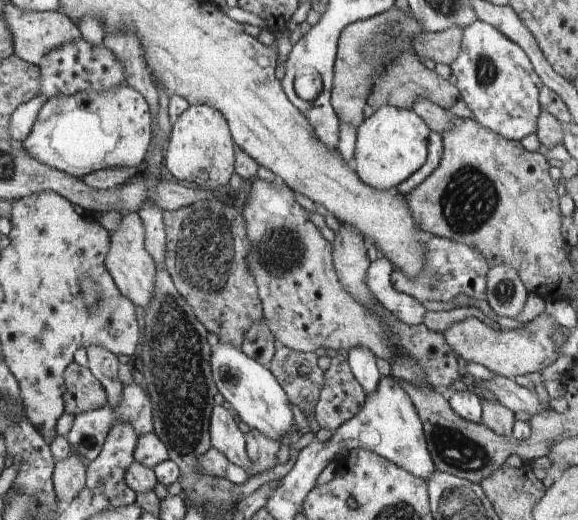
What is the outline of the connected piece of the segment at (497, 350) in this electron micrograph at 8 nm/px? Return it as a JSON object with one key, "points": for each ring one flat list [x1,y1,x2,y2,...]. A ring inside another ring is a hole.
{"points":[[547,311,540,313,524,327,513,330,496,329,484,318,471,316,465,320,455,323,444,331,446,343,454,349,466,361,482,364,494,374,508,379,515,379,516,376,523,376,542,371,552,365,558,356,559,345,554,345,554,331,558,326,552,315]]}

